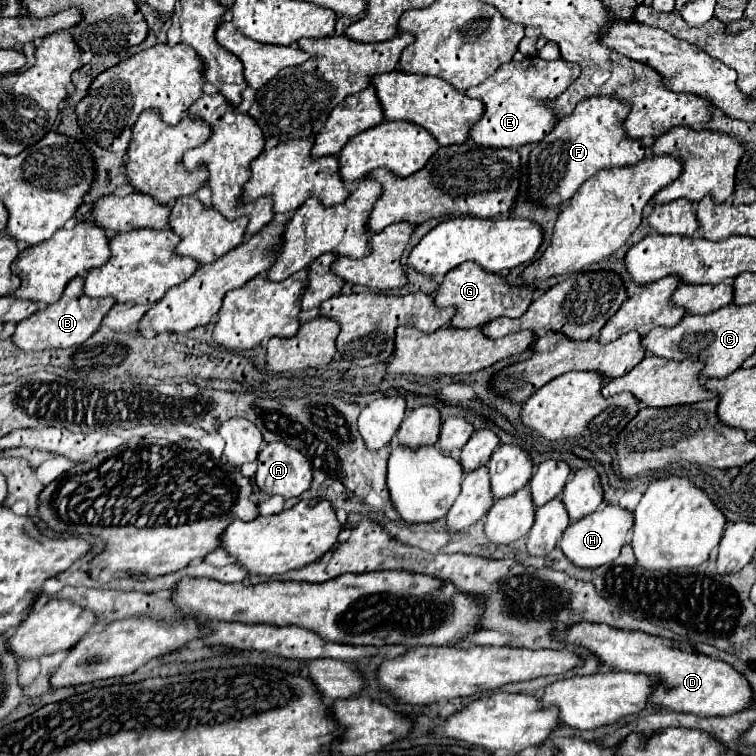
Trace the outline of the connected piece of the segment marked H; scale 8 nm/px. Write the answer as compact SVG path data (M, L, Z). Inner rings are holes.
M606 506L602 512L594 512L578 522L572 522L562 540L560 540L560 548L564 552L564 556L578 568L588 568L588 570L596 570L600 566L612 564L624 542L626 542L626 534L632 528L632 512L620 508L620 506Z

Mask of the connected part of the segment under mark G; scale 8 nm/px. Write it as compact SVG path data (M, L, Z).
M468 262L462 264L454 270L450 270L442 284L438 286L436 294L434 294L434 304L436 308L454 308L454 316L450 320L450 328L480 328L486 322L506 316L506 318L520 318L526 308L530 306L534 298L534 290L526 288L526 286L508 286L500 276L490 274L490 272L482 272L482 268L478 268L478 264Z

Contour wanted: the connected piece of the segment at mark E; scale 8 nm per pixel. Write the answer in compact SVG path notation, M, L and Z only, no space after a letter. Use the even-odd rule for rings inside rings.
M524 58L522 62L508 62L502 68L498 68L488 80L484 80L478 86L472 86L466 90L466 96L470 98L478 98L484 104L484 114L480 118L478 124L474 124L468 132L468 140L472 140L478 146L486 146L486 148L518 148L522 144L530 144L530 142L540 142L544 140L544 136L554 128L556 118L554 112L540 104L540 98L556 98L558 94L562 94L572 80L576 80L580 74L580 66L574 62L566 62L566 60L554 60L554 62L546 62L542 58Z

